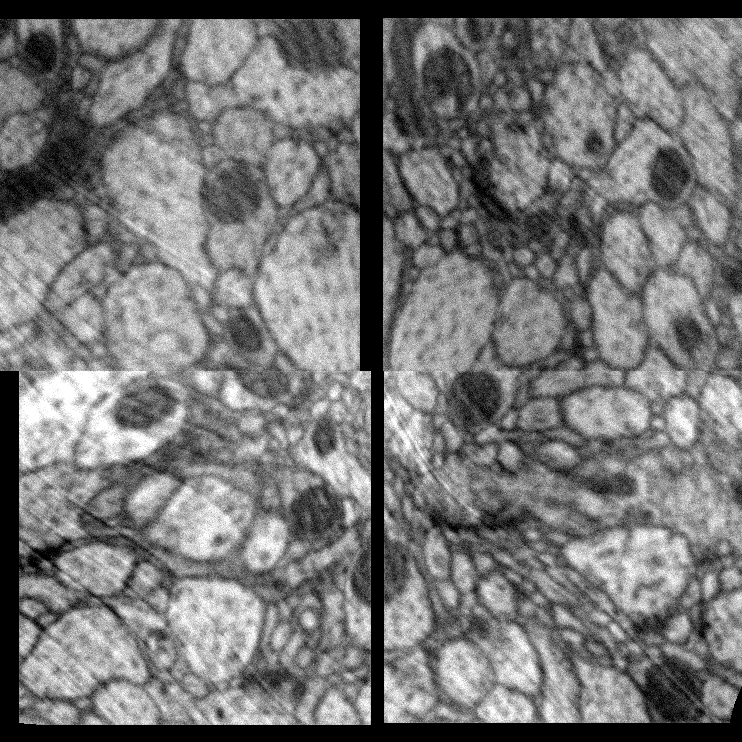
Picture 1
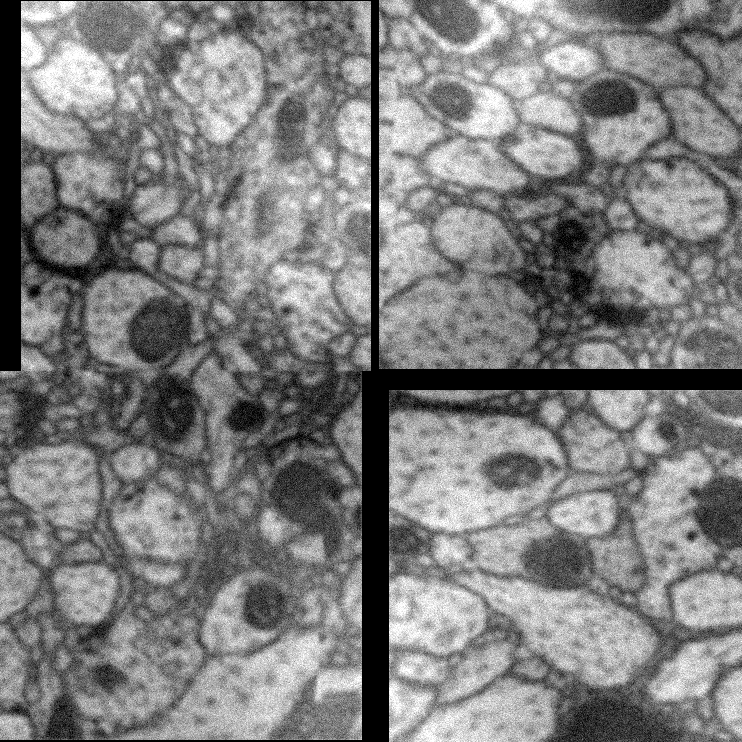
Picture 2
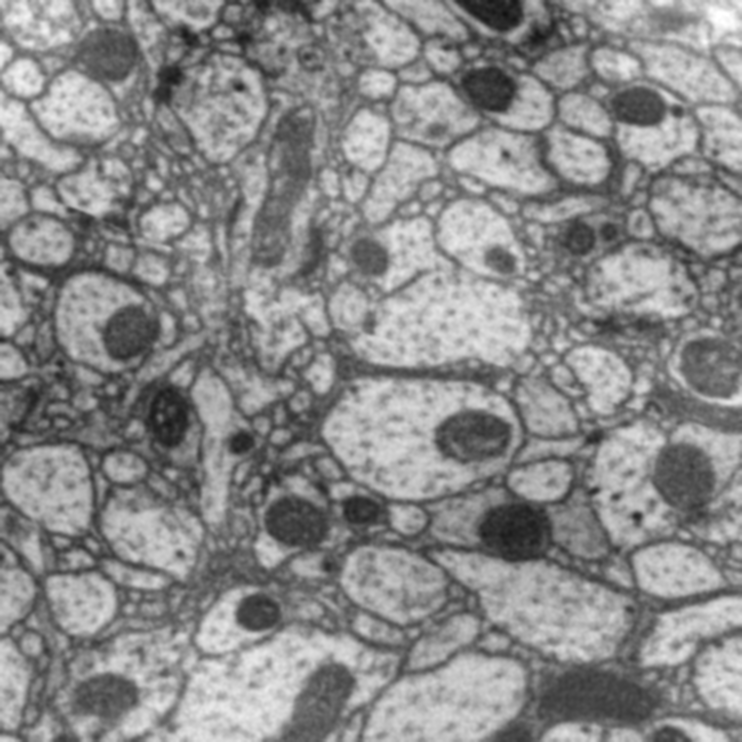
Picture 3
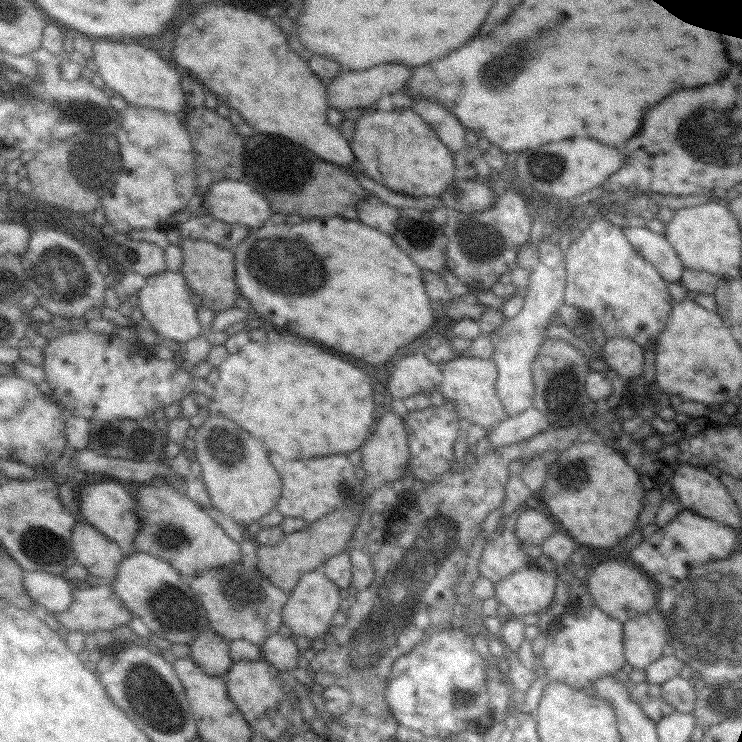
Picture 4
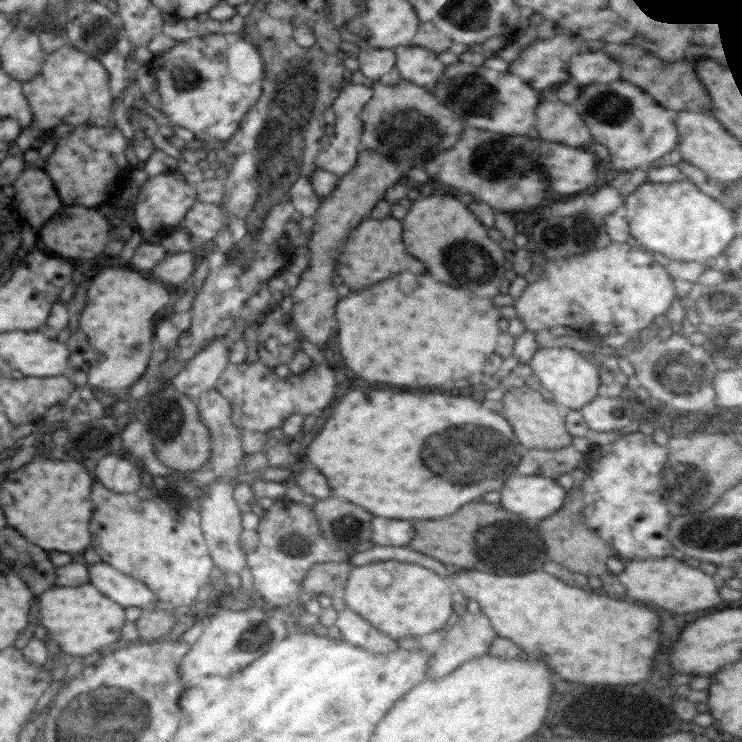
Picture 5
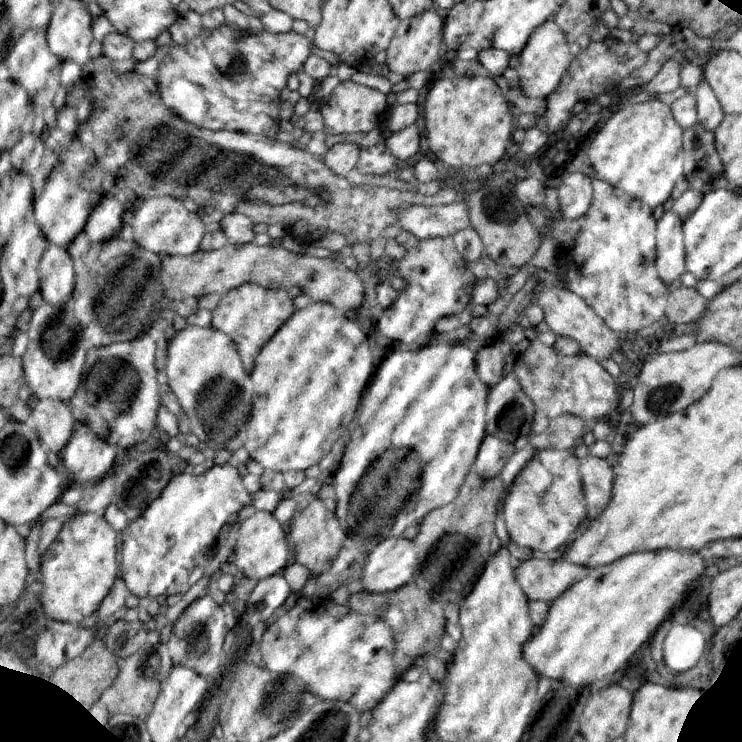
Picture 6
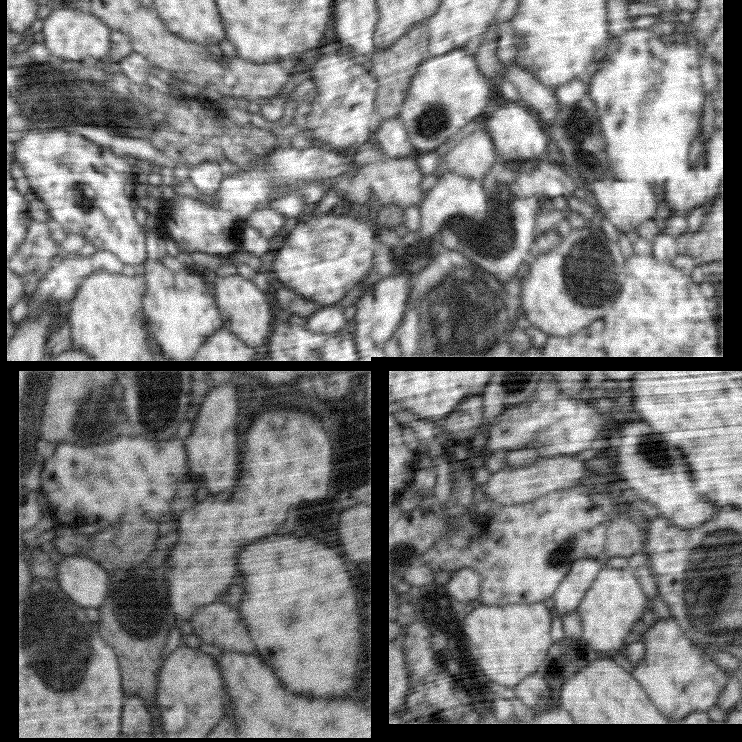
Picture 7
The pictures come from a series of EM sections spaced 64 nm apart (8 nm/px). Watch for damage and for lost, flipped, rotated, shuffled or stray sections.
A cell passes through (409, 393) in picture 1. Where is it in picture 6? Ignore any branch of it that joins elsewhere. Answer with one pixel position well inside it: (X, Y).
(219, 270)

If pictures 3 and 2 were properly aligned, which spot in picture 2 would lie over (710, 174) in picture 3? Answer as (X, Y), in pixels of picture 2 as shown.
(687, 157)

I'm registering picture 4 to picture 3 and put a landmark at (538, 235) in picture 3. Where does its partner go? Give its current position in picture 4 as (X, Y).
(181, 456)

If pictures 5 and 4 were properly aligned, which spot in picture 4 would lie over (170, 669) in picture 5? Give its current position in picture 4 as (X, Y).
(641, 162)

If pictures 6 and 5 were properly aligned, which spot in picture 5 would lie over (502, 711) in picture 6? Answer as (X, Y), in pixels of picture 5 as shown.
(615, 657)

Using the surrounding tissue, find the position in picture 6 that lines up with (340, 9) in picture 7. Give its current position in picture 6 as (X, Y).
(378, 380)

